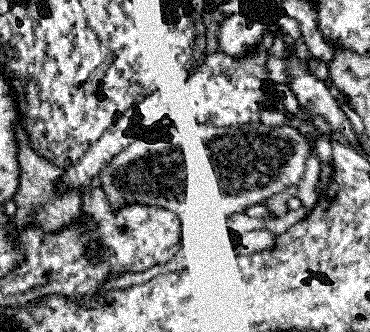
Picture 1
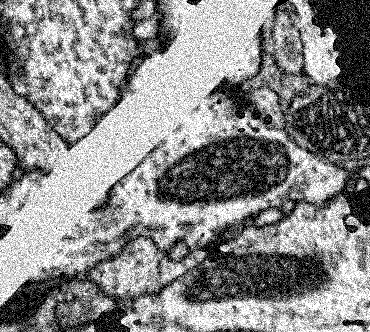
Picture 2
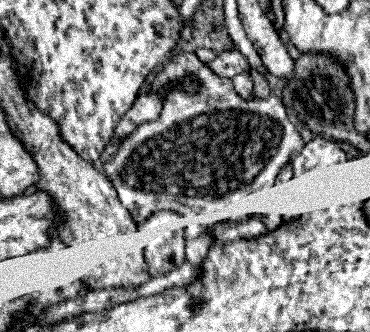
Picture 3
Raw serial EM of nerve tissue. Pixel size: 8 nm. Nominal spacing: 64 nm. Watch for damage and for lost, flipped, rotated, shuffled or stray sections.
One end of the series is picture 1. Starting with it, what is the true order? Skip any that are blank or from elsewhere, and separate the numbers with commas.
1, 3, 2

